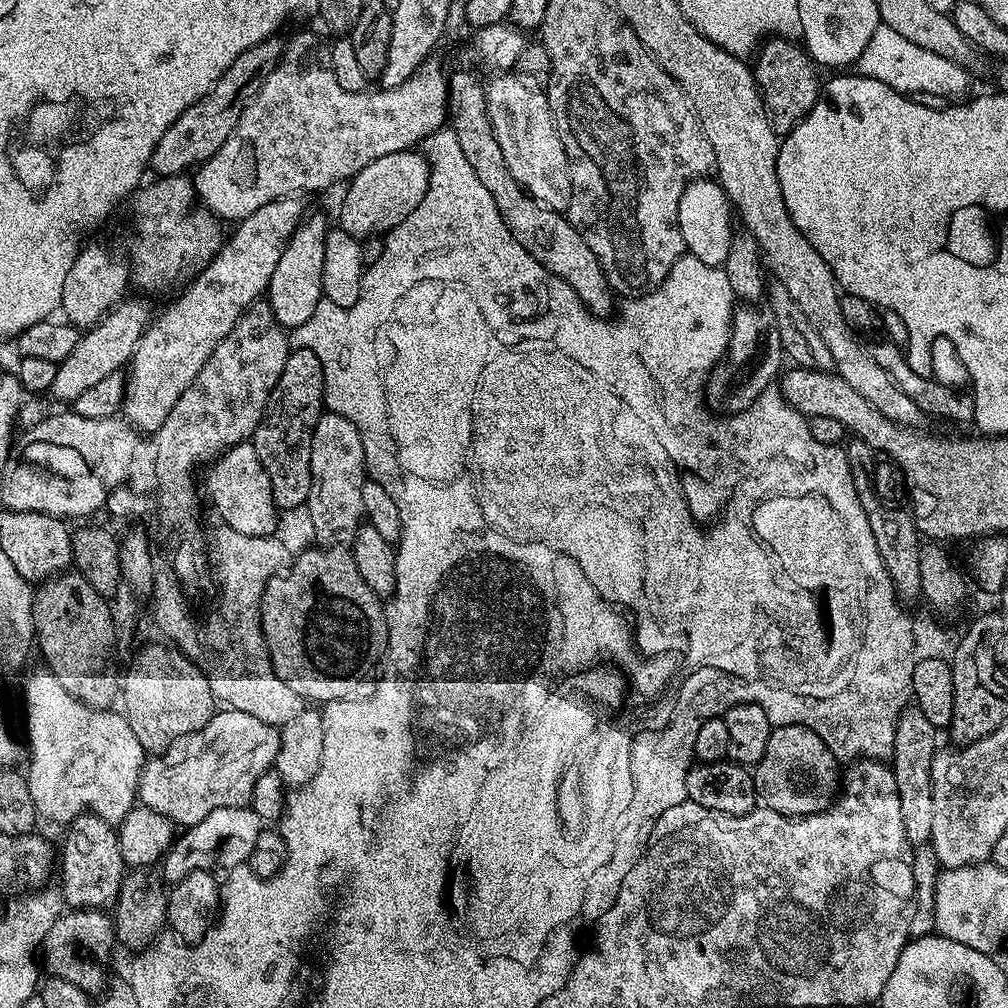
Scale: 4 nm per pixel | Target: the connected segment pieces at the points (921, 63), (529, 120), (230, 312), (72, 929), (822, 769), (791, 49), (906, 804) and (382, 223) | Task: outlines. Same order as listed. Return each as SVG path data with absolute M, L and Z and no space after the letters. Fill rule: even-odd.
M883 23L874 30L874 38L870 38L866 50L862 50L862 54L856 59L854 68L859 75L874 78L890 86L895 92L905 94L925 92L928 96L960 98L965 95L963 92L967 90L970 79L967 68L941 58L939 54L934 54L930 50L922 50L922 46L914 46L914 42L902 38L898 30L890 30L890 26Z
M496 74L486 86L494 86L494 106L488 106L488 114L494 114L494 138L498 138L498 146L502 146L502 158L506 158L510 174L541 204L557 210L568 209L572 205L573 189L570 161L548 105L547 91L524 74L517 74L515 78ZM500 110L508 116L506 120L498 118Z
M296 198L275 200L254 210L254 214L250 214L245 220L239 221L233 227L236 228L233 232L231 229L216 257L195 273L193 280L196 281L157 320L155 317L144 329L143 336L136 343L136 351L132 354L124 386L122 412L133 428L140 430L143 424L156 424L160 428L162 422L166 422L166 414L174 410L174 402L178 402L178 398L188 389L190 382L194 382L198 370L206 366L210 354L220 345L222 338L226 338L226 334L234 330L245 310L267 293L274 266L278 266L278 258L282 258L286 242L305 215L306 209L299 204L300 202Z
M99 908L64 910L46 934L42 945L42 964L45 969L49 968L47 971L51 975L78 986L78 990L100 994L109 983L108 959L112 956L112 944L116 943L114 920L107 911Z
M782 724L773 727L766 742L766 754L754 766L756 794L763 807L772 808L783 816L809 816L823 812L832 803L842 780L841 769L836 769L838 758L806 726Z
M768 38L761 43L755 53L754 75L756 87L760 89L760 99L768 114L768 120L777 137L787 136L820 96L821 81L816 81L817 65L799 43L788 38Z
M915 706L905 708L904 713L898 718L890 767L898 782L898 798L902 802L902 826L906 826L906 838L913 846L927 845L932 839L934 798L930 766L938 750L936 736L938 729L926 719L926 714L922 714Z
M416 150L386 154L386 158L370 162L370 166L347 181L345 188L348 189L340 204L339 227L357 238L379 237L391 232L420 205L428 189L431 173L427 160Z

